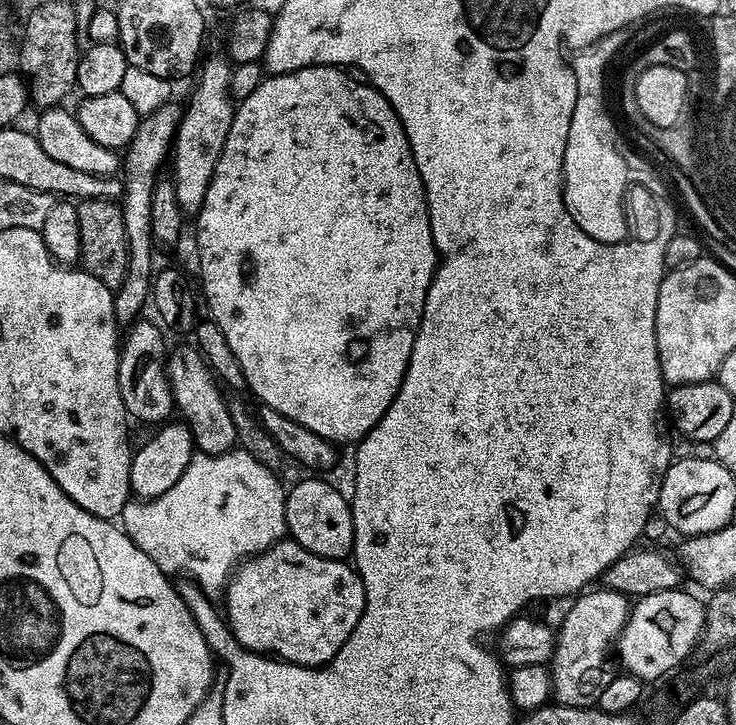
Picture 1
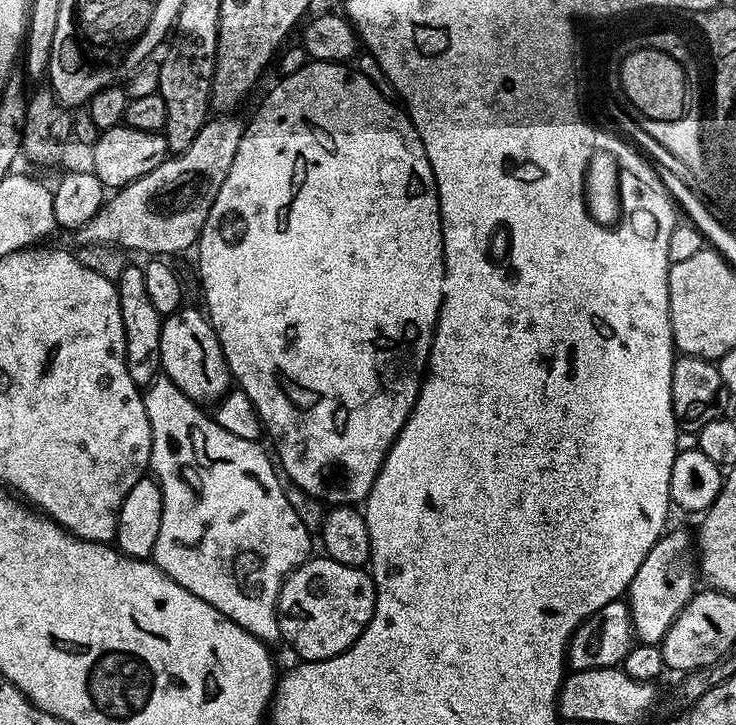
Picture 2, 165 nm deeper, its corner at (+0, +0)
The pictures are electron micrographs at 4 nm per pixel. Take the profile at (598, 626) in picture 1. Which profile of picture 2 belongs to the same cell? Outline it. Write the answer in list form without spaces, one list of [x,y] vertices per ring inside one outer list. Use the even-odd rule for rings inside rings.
[[[684,528],[665,531],[658,543],[646,554],[638,574],[630,582],[626,603],[632,615],[635,639],[642,644],[659,644],[666,630],[698,591],[698,568],[694,563],[694,540]]]

